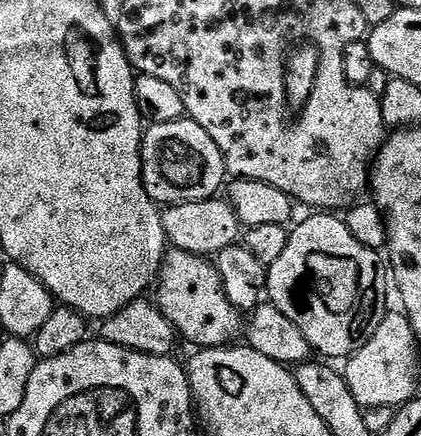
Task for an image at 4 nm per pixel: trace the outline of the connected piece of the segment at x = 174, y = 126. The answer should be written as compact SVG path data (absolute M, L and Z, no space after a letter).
M186 116L167 124L152 124L144 131L141 179L151 200L167 207L218 197L226 185L227 171L215 140L211 140L197 122Z

